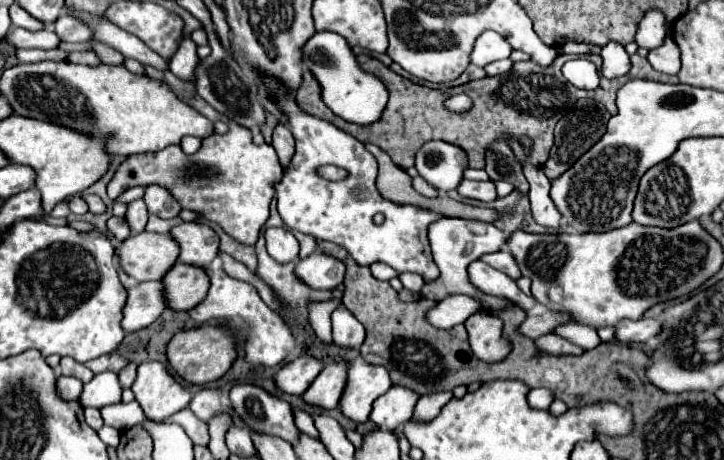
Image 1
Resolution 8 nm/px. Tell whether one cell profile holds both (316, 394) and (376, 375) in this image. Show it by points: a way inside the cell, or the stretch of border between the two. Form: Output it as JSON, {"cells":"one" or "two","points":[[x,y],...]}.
{"cells":"two","points":[[339,407],[339,401],[346,385],[348,365]]}

